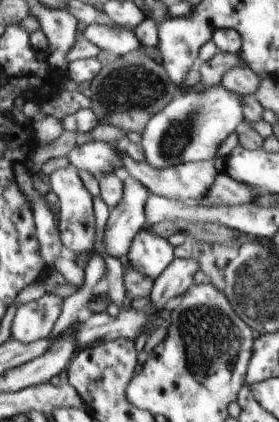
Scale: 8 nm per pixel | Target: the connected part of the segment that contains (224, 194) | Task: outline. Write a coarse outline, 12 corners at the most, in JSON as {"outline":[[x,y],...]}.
{"outline":[[218,173],[199,204],[242,205],[257,194]]}

